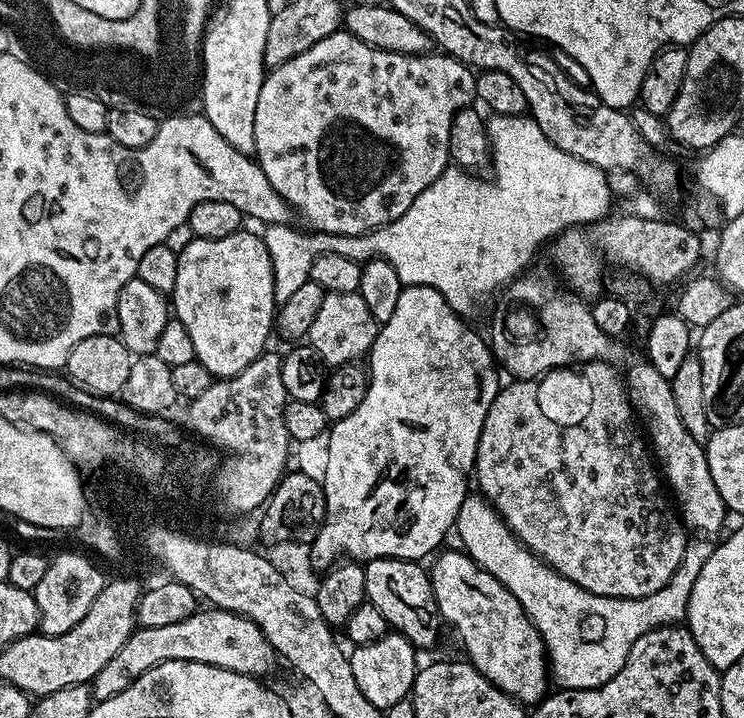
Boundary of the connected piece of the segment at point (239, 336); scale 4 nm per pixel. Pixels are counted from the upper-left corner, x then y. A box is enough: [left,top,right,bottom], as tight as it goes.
[170,230,278,378]

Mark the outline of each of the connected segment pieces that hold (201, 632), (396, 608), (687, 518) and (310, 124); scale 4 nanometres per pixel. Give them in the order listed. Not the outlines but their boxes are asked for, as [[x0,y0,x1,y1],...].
[[90,606,278,702],[364,560,442,650],[626,358,726,538],[254,30,476,236]]

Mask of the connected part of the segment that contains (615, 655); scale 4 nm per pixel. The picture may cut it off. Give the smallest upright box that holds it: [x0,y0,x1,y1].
[454,494,714,689]

